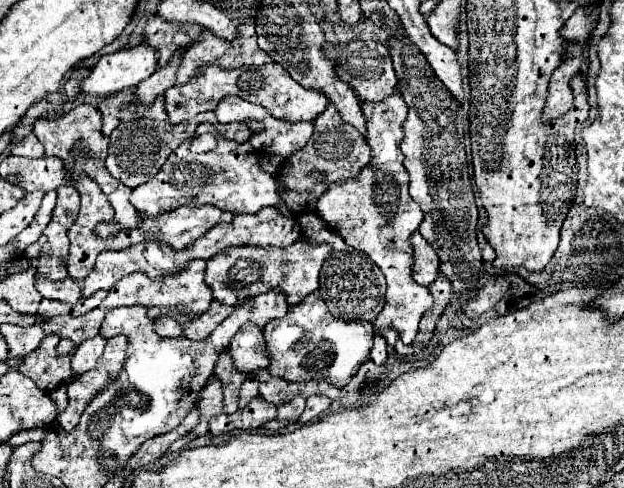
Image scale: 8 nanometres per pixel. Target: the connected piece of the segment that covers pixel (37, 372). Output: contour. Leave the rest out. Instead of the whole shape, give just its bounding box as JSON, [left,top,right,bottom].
[19,335,71,391]

